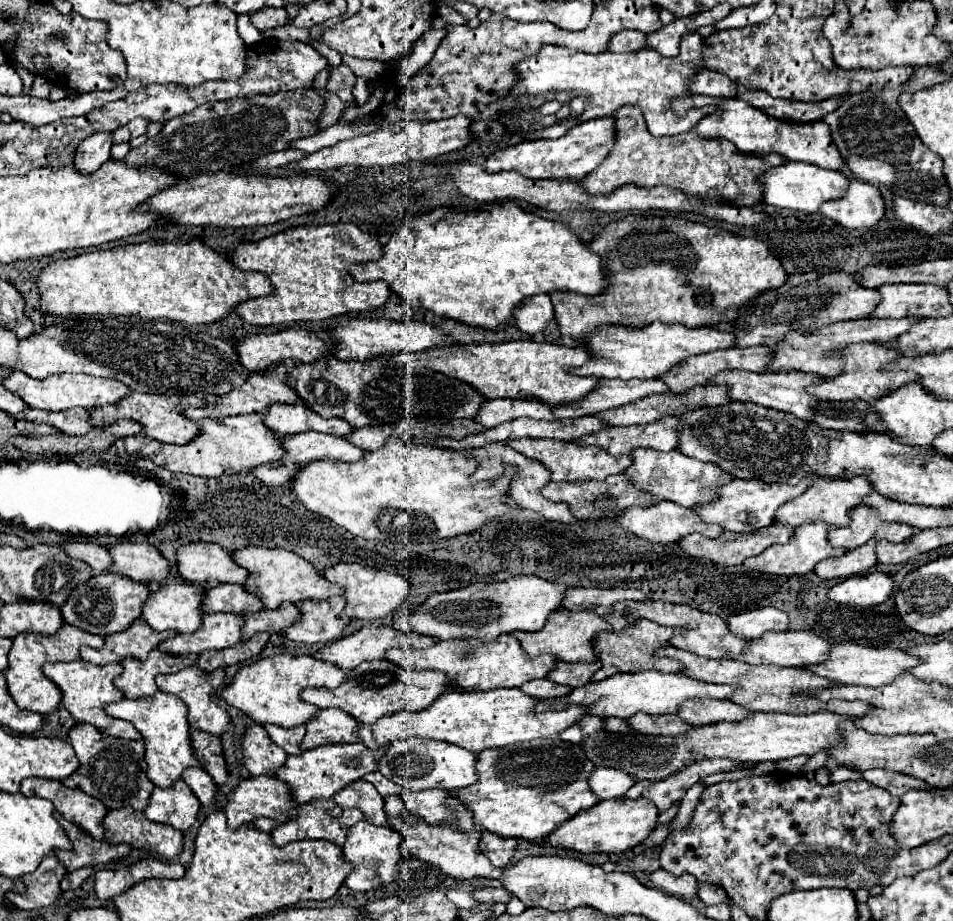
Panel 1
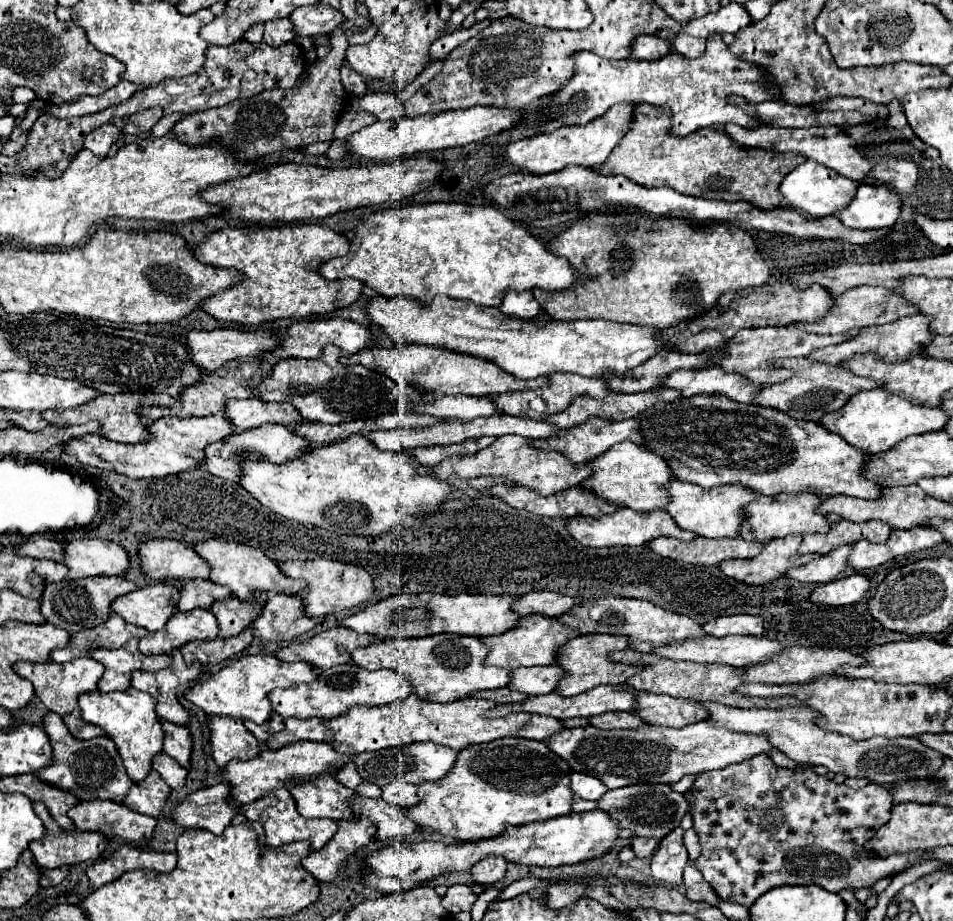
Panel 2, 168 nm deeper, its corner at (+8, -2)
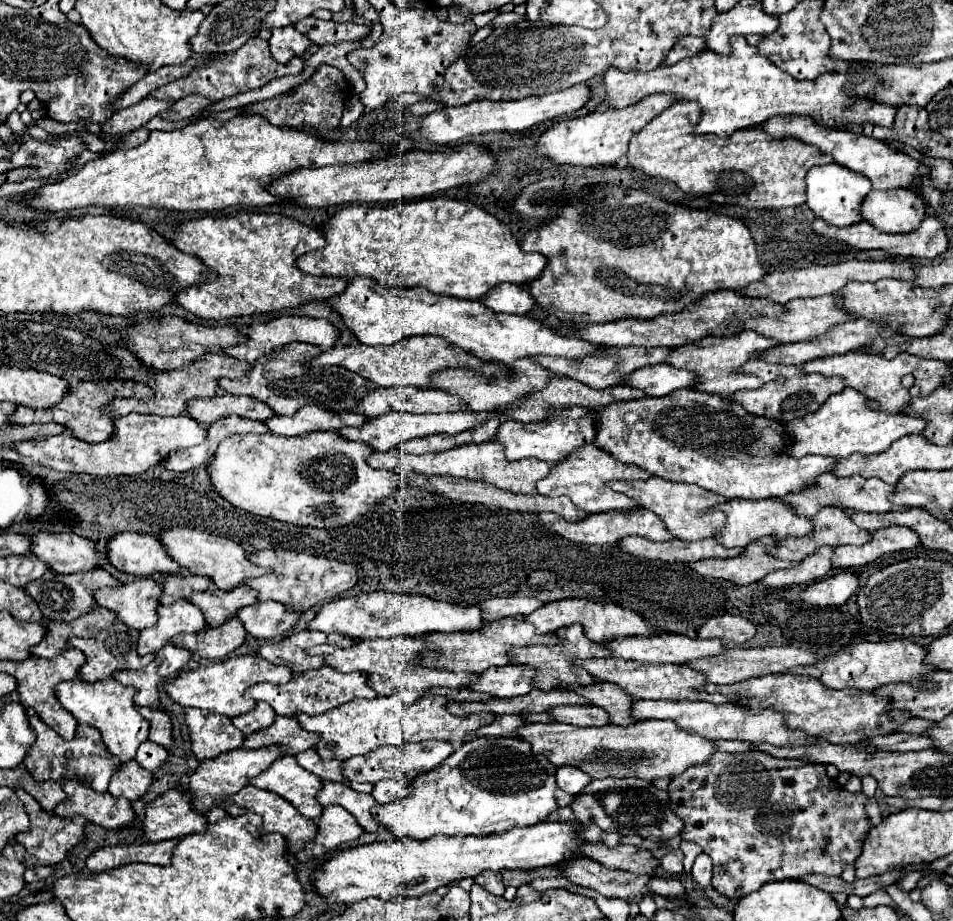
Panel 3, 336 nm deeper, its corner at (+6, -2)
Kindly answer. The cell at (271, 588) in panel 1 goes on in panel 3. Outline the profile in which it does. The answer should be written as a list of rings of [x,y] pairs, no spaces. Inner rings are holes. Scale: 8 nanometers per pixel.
[[[173,527],[169,531],[165,531],[161,535],[163,545],[167,547],[167,553],[185,569],[189,569],[193,575],[207,575],[213,579],[213,583],[221,589],[221,591],[231,591],[239,585],[243,585],[243,581],[247,579],[255,579],[255,577],[263,577],[267,575],[267,569],[255,565],[249,561],[249,555],[245,553],[245,549],[231,541],[231,539],[223,539],[223,537],[215,537],[203,531],[195,531],[195,529],[179,529]]]

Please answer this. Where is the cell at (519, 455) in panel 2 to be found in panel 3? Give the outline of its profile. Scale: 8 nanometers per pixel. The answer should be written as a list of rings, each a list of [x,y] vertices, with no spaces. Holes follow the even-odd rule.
[[[487,441],[481,445],[473,443],[473,445],[455,447],[455,449],[449,449],[443,453],[427,453],[427,455],[407,455],[401,449],[395,449],[389,453],[373,453],[369,457],[369,465],[373,469],[389,469],[389,471],[395,471],[399,465],[409,465],[409,469],[423,473],[423,475],[451,475],[451,477],[461,477],[461,479],[479,479],[479,481],[495,485],[499,489],[515,491],[515,493],[523,493],[523,495],[537,495],[535,483],[539,479],[545,479],[551,471],[549,463],[537,461],[537,459],[509,461],[505,457],[505,447],[499,441]]]

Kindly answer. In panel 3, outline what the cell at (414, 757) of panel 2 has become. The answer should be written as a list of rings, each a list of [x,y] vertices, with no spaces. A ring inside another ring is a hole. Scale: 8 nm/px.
[[[423,741],[415,745],[403,745],[403,747],[379,747],[367,755],[357,755],[343,761],[343,775],[349,781],[359,781],[359,783],[377,783],[391,777],[403,777],[407,781],[413,781],[417,775],[435,769],[453,751],[455,751],[453,745],[447,741]]]

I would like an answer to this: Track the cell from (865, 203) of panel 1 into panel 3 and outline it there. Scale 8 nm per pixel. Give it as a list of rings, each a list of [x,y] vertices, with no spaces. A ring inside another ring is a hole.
[[[873,189],[861,203],[861,217],[883,233],[905,233],[919,227],[925,203],[911,189]]]

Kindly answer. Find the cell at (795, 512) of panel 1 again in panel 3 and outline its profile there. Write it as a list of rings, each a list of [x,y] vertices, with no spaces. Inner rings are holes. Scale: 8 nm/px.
[[[731,499],[717,507],[727,515],[727,525],[715,535],[719,543],[725,547],[745,547],[751,541],[757,541],[765,535],[771,537],[805,537],[811,535],[811,519],[799,517],[793,507],[787,507],[785,501],[779,499],[765,499],[765,501],[745,501],[745,499]]]

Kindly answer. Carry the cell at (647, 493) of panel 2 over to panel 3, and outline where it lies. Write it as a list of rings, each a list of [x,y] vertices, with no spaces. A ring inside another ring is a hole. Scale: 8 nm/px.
[[[587,445],[581,451],[575,451],[575,455],[571,455],[563,463],[553,465],[549,477],[545,477],[543,481],[537,483],[537,491],[541,495],[549,495],[549,497],[565,495],[579,509],[589,511],[589,513],[615,511],[615,509],[635,509],[635,507],[639,507],[639,503],[635,503],[627,495],[611,491],[611,487],[607,483],[609,481],[617,481],[617,479],[629,481],[629,479],[647,479],[647,477],[649,475],[641,467],[635,467],[635,465],[629,465],[629,463],[621,463],[611,453],[607,453],[607,451],[603,451],[603,449],[595,447],[595,445]]]

